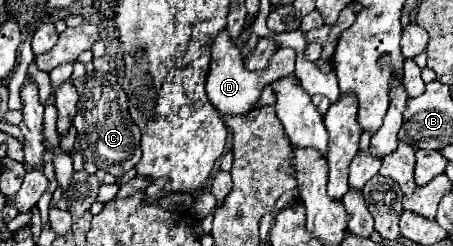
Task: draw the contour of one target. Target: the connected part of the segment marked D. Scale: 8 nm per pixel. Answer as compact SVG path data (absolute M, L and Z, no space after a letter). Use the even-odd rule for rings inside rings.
M222 29L220 35L216 35L214 43L212 43L212 61L210 61L210 71L206 77L206 95L210 99L210 103L220 111L220 113L228 113L228 115L244 115L250 109L254 109L254 105L260 99L262 89L276 81L278 77L284 75L292 75L292 73L282 73L282 65L292 65L294 63L294 49L290 47L282 47L274 53L272 63L266 71L262 73L252 73L248 69L244 69L242 57L240 57L240 49L232 43L232 39L228 37L228 31Z

